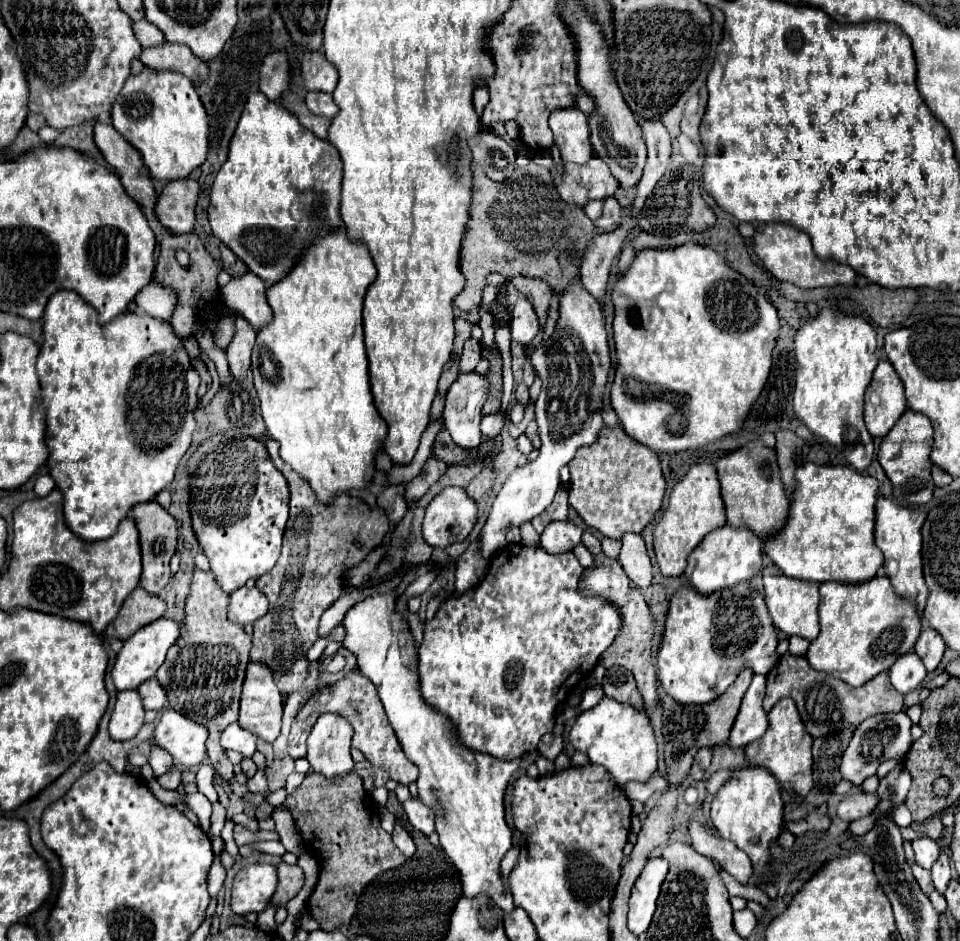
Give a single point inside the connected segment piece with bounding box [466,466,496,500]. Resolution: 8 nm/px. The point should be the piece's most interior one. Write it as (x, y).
(483, 482)

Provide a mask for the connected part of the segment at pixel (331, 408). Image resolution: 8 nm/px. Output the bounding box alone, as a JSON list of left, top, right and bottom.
[252,224,384,502]

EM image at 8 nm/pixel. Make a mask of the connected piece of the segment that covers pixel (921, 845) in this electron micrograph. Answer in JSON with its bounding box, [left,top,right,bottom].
[912,836,940,868]

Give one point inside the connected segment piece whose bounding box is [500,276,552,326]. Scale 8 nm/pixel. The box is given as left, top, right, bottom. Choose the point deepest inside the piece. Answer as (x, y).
(537, 291)

